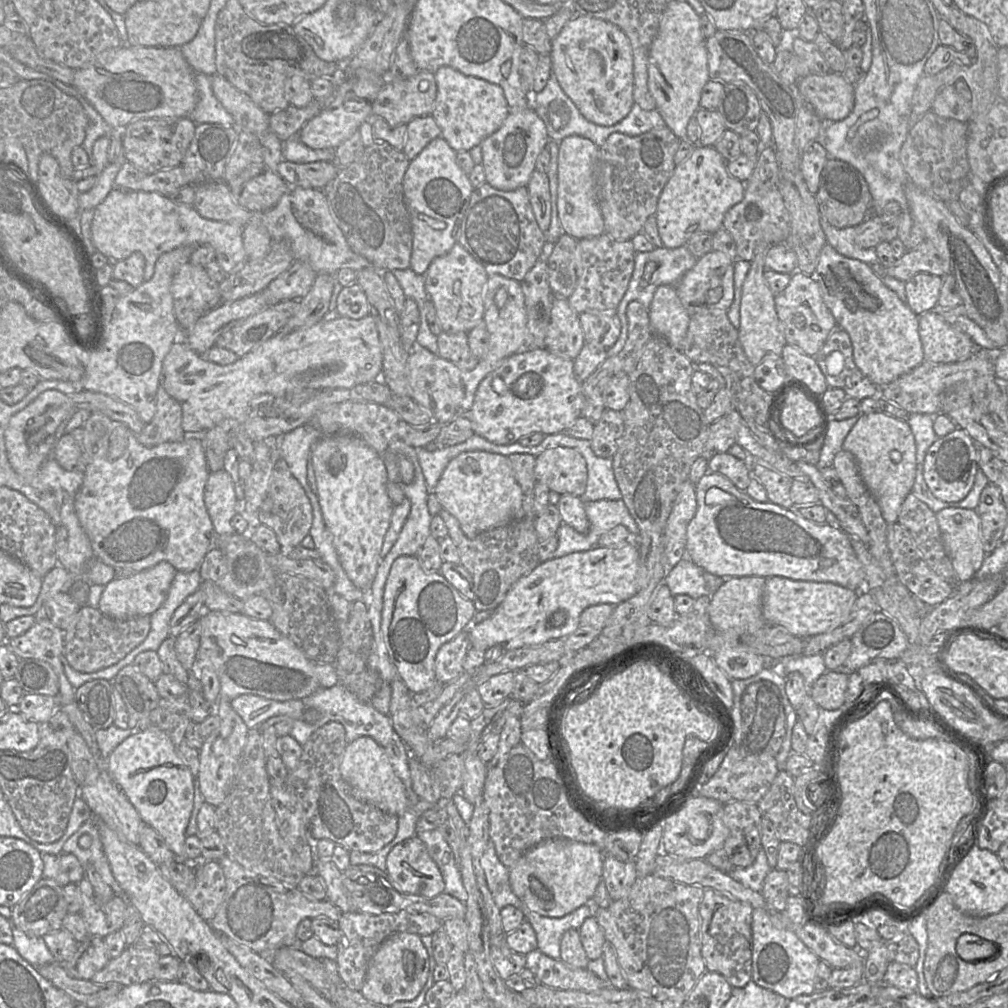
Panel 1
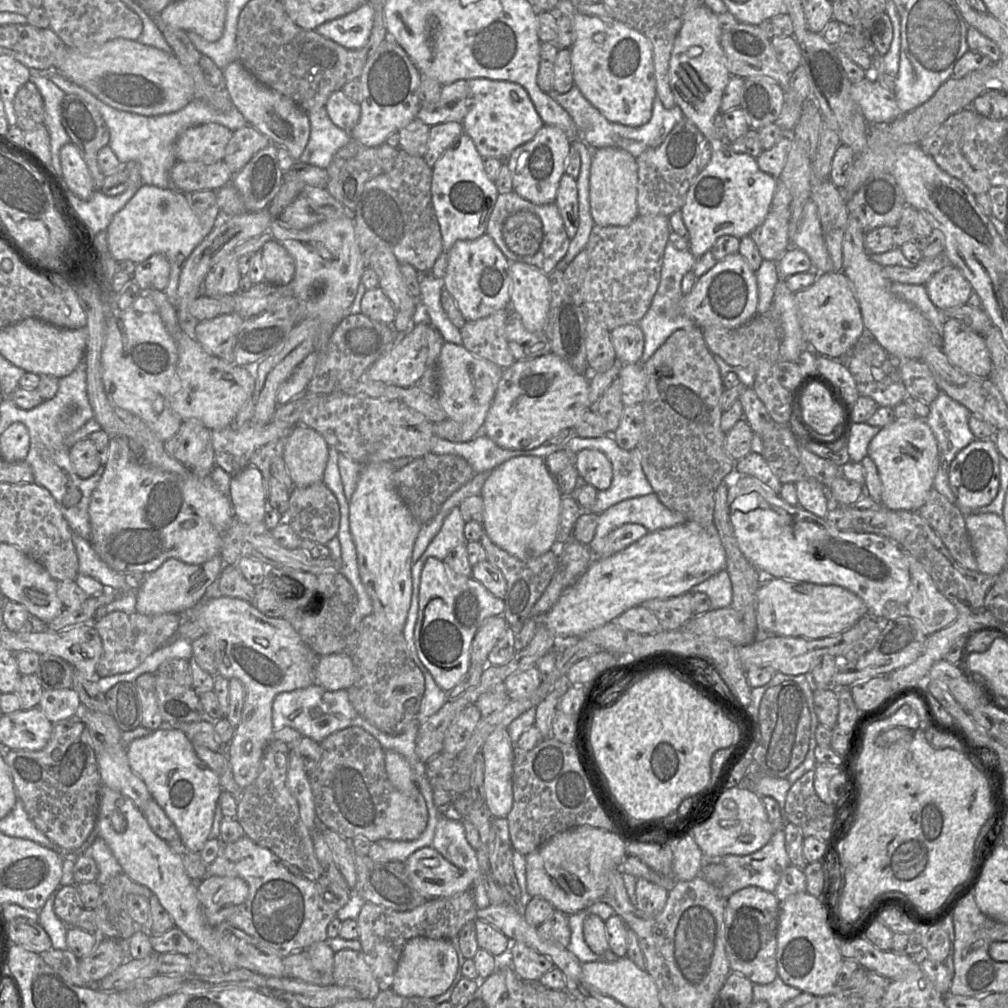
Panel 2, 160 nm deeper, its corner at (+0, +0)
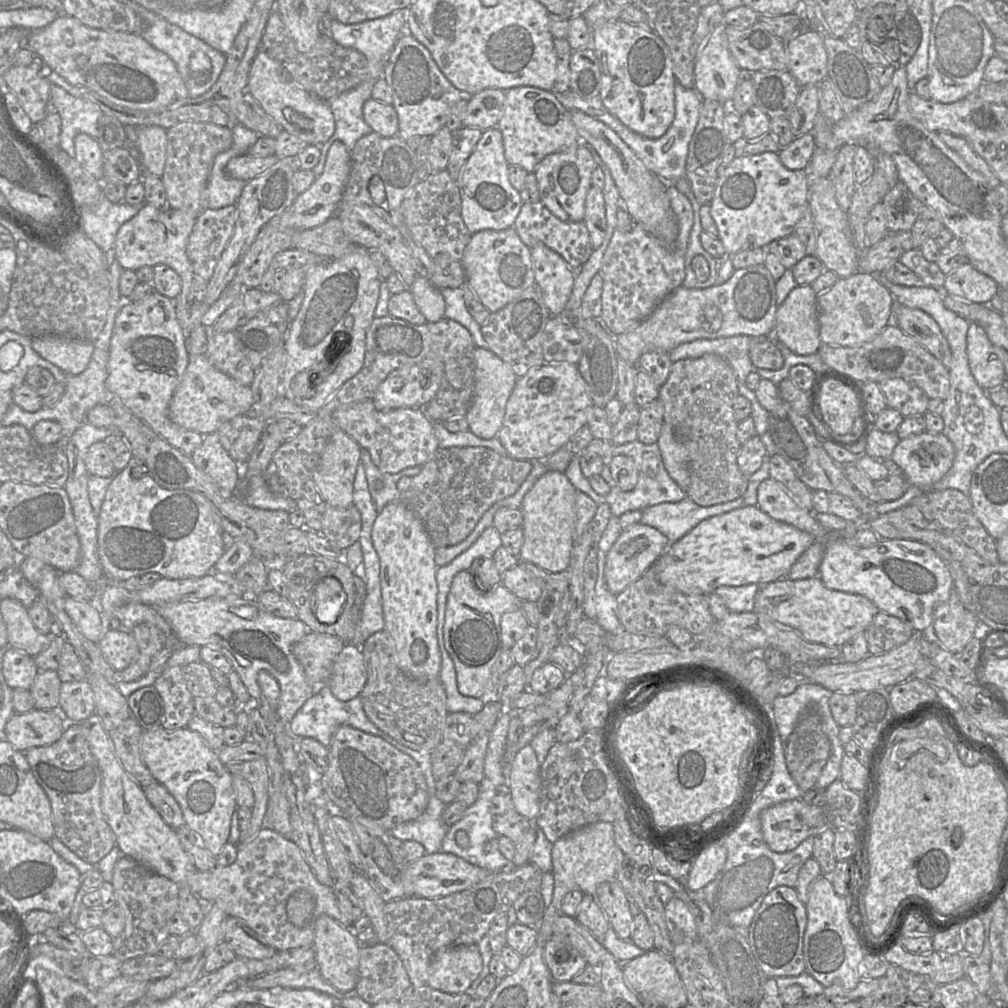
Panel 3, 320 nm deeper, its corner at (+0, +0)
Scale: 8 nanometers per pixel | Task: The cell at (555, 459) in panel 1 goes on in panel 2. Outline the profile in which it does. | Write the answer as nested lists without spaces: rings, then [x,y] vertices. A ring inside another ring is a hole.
[[[580,450],[575,453],[574,466],[580,479],[598,491],[606,490],[612,482],[613,470],[608,457],[596,450]]]

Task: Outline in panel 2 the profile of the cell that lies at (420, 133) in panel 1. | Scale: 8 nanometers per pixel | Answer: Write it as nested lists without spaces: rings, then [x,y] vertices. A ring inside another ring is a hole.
[[[445,122],[431,126],[423,160],[428,165],[434,165],[444,151],[462,134],[464,134],[462,123]]]

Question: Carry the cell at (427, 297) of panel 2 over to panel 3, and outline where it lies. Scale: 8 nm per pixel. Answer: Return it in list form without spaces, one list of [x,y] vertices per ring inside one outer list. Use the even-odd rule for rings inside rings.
[[[443,288],[441,293],[445,300],[444,318],[454,320],[463,325],[471,334],[476,347],[487,348],[481,333],[481,325],[467,311],[463,288]]]

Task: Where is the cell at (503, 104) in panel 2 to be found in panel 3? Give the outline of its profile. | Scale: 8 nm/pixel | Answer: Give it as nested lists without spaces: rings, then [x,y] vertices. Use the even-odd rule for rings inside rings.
[[[523,86],[504,92],[504,109],[495,128],[502,134],[504,155],[510,166],[518,166],[532,173],[546,156],[582,143],[570,110],[560,103],[553,91]]]

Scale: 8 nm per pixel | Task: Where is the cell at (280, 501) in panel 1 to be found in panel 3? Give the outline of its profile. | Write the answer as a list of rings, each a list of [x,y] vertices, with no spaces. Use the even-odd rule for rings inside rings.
[[[328,506],[321,525],[320,533],[333,545],[344,550],[359,540],[361,515],[355,506],[343,509]]]

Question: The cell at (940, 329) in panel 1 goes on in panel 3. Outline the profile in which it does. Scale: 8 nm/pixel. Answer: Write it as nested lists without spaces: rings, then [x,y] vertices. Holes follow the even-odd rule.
[[[971,323],[967,332],[967,357],[971,373],[981,388],[990,390],[1006,383],[1000,351],[976,323]]]

